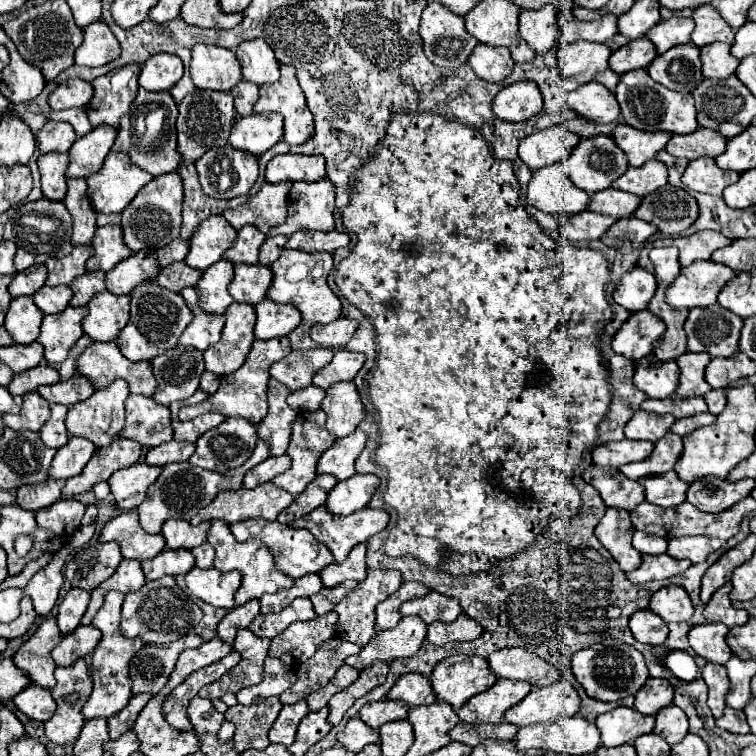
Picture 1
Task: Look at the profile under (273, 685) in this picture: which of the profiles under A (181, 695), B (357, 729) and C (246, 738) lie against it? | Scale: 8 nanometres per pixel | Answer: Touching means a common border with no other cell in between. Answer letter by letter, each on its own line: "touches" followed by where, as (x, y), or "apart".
A: apart
B: apart
C: touches (256, 700)

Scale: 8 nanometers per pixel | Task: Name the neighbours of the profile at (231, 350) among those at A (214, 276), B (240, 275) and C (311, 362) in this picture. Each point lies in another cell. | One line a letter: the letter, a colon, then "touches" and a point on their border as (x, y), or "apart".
A: touches (227, 308)
B: touches (244, 302)
C: apart

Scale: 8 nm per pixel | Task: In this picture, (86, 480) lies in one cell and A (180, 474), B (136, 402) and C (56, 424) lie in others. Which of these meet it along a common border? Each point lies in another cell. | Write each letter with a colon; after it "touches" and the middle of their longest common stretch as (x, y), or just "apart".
A: apart
B: touches (132, 439)
C: apart

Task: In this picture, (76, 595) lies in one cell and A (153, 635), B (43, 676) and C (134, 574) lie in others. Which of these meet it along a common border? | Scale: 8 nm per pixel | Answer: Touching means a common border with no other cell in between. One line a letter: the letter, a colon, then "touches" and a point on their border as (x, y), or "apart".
A: apart
B: touches (58, 626)
C: touches (86, 608)

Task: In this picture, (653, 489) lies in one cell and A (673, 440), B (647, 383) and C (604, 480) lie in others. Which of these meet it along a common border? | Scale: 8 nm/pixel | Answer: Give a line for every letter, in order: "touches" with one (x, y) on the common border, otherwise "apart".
A: touches (656, 474)
B: apart
C: touches (643, 489)

